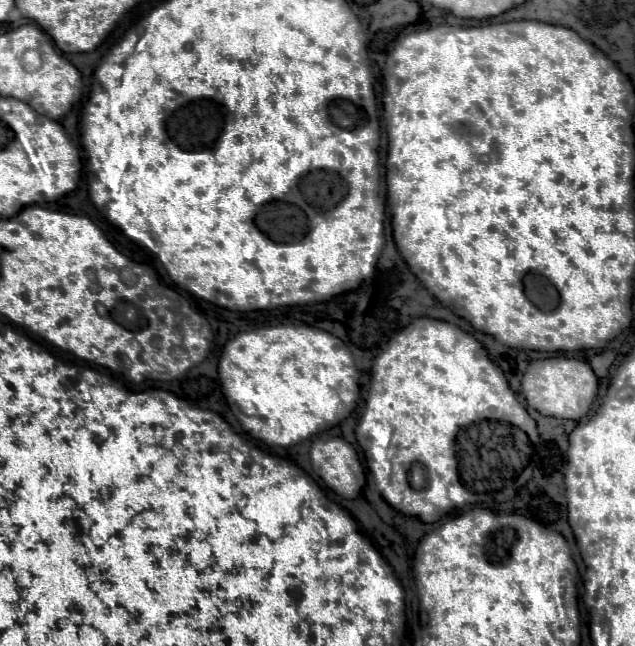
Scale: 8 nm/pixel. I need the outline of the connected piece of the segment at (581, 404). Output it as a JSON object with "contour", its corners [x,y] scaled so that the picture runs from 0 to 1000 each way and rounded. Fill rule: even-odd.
{"contour":[[[865,553],[833,562],[820,590],[820,602],[830,627],[846,633],[849,639],[909,652],[928,639],[934,618],[940,611],[940,593],[940,580],[934,577],[924,559],[906,553]]]}

